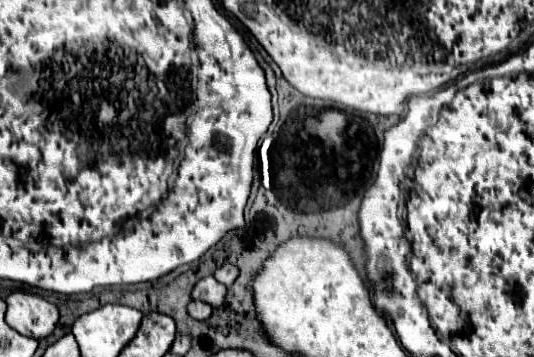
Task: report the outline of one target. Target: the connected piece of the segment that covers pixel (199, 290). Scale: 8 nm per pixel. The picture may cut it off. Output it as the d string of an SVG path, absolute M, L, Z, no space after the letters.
M206 276L194 286L192 298L204 300L208 304L214 304L214 308L220 308L226 300L226 292L228 292L228 288L224 284L218 284L218 280L214 280L214 276Z

